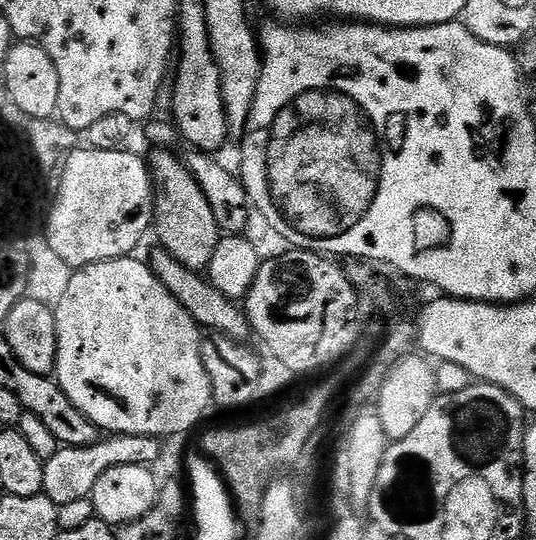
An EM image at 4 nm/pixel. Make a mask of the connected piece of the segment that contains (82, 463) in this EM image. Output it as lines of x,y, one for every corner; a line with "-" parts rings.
108,434
97,444
81,448
62,446
54,458
44,461
42,495
58,506
66,502
78,502
78,498
89,498
94,490
94,482
98,482
106,470
114,470
114,466
151,466
158,459
160,447
161,441
157,437
134,434

